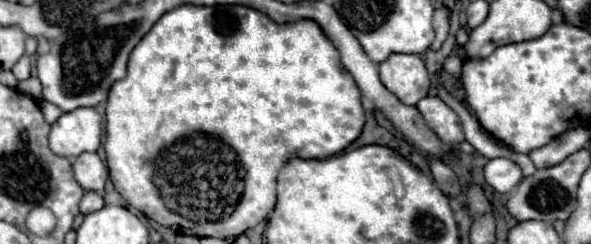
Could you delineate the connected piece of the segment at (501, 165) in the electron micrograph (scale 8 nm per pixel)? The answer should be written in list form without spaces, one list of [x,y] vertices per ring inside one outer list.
[[[508,158],[488,160],[484,166],[484,178],[496,192],[510,192],[522,180],[522,170]]]

